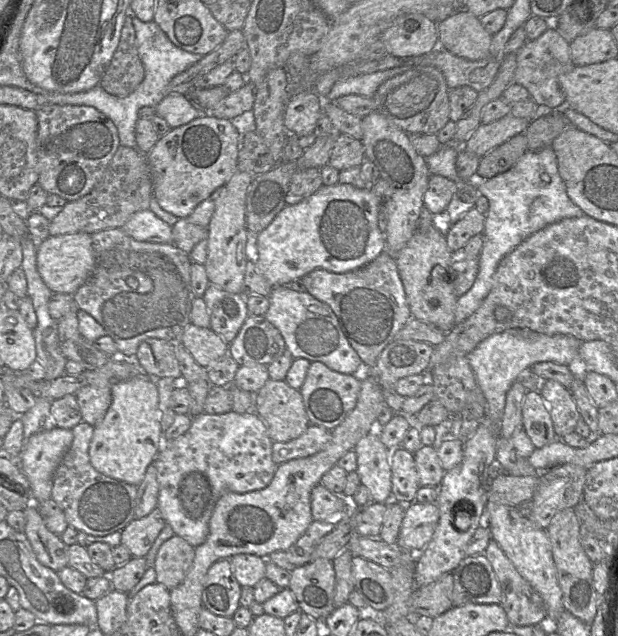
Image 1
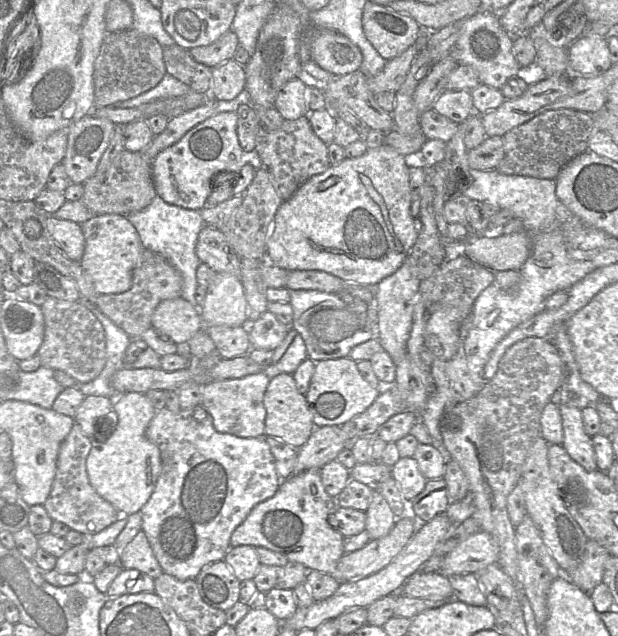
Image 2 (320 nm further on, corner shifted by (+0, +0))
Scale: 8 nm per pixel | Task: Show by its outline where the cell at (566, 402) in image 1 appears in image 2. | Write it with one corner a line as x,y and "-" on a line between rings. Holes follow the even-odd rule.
561,405
559,411
564,433
563,448
585,470
597,470
592,437
585,432
581,410
573,406

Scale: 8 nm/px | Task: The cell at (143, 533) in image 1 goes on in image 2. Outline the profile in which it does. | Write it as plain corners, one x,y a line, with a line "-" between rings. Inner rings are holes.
142,530
127,545
120,549
119,565
123,569
139,570
153,579
158,578
163,573

